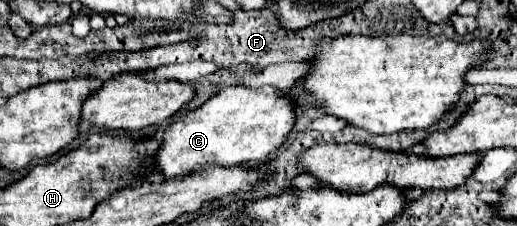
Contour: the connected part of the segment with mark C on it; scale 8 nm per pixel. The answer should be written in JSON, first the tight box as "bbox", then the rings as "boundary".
{"bbox":[158,86,296,178],"boundary":[[[228,86],[198,110],[192,110],[180,116],[174,124],[170,124],[170,128],[164,132],[164,142],[158,150],[158,170],[166,178],[170,178],[204,170],[208,164],[234,166],[242,162],[262,162],[270,152],[278,150],[284,144],[294,124],[296,124],[296,106],[290,98],[286,98],[284,90],[278,90],[276,86],[260,86],[260,88]]]}

